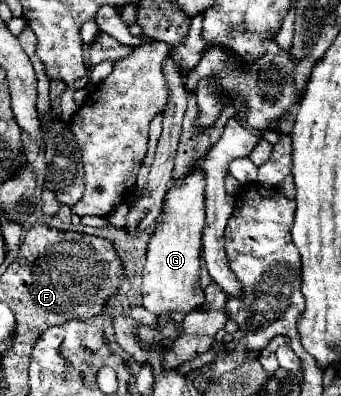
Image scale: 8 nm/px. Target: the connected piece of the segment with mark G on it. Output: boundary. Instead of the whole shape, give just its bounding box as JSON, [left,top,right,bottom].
[143,169,207,317]

